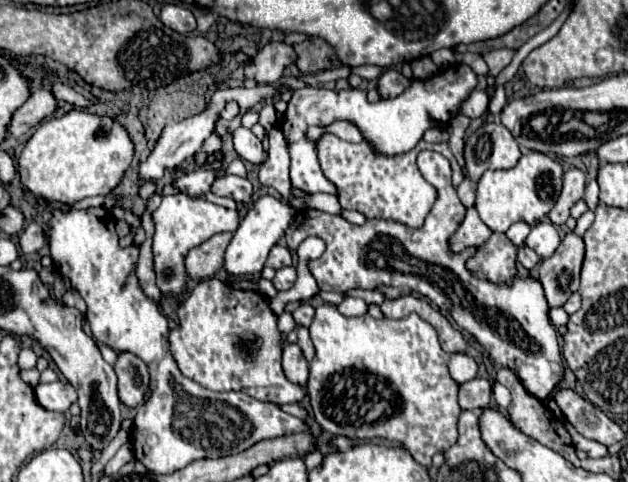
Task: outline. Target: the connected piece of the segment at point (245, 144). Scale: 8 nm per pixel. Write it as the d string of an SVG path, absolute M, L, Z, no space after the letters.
M238 127L234 131L234 149L242 159L256 165L262 165L268 159L268 153L262 147L262 141L246 127Z

